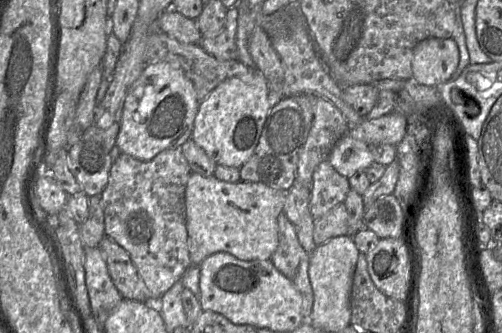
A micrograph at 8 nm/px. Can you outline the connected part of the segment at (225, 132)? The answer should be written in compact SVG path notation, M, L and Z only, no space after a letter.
M250 69L243 76L231 77L221 82L199 103L191 139L216 165L240 169L258 144L270 108L268 81L260 71Z

